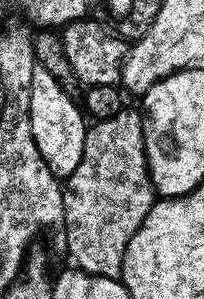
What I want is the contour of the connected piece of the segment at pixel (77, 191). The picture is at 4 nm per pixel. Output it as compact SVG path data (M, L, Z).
M124 109L121 113L117 113L117 117L109 117L108 119L100 119L92 122L87 128L85 149L81 153L81 161L77 165L77 169L74 173L66 176L65 179L65 186L63 187L63 221L61 227L62 230L67 230L67 251L75 258L74 266L78 268L78 270L88 271L90 275L100 275L101 277L109 277L110 279L119 279L120 276L122 276L125 249L129 245L133 233L137 233L137 229L145 221L149 209L157 202L157 192L151 180L151 170L147 164L147 150L145 149L145 137L143 136L145 119L138 110L136 111L137 112L131 111L131 109Z

